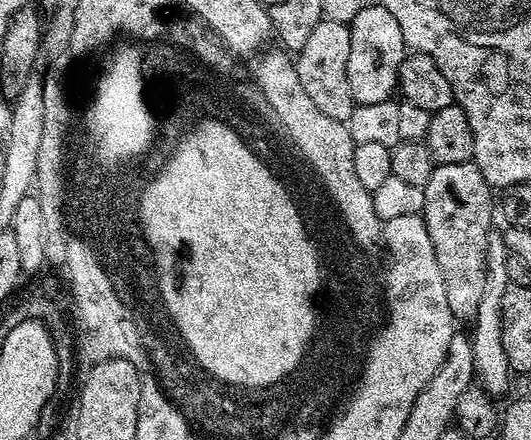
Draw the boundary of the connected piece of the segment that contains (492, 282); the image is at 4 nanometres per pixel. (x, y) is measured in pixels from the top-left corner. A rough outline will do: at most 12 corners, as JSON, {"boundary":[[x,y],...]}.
{"boundary":[[501,236],[486,244],[473,316],[474,377],[498,398],[512,379],[502,297],[512,284]]}

